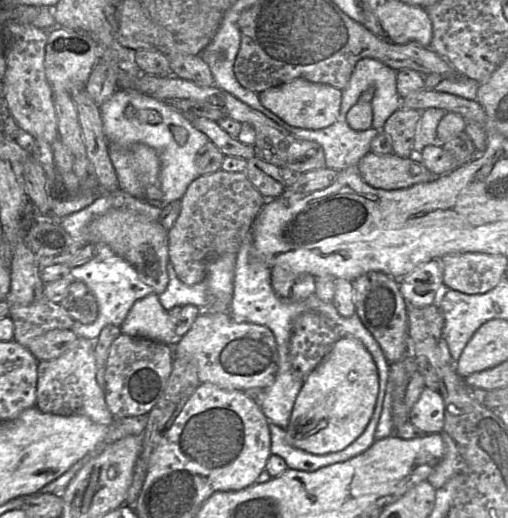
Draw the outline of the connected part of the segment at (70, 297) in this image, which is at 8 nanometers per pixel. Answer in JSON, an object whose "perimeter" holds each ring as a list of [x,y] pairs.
{"perimeter":[[[71,281],[59,304],[73,321],[91,324],[97,319],[97,300],[92,291],[81,281]]]}

